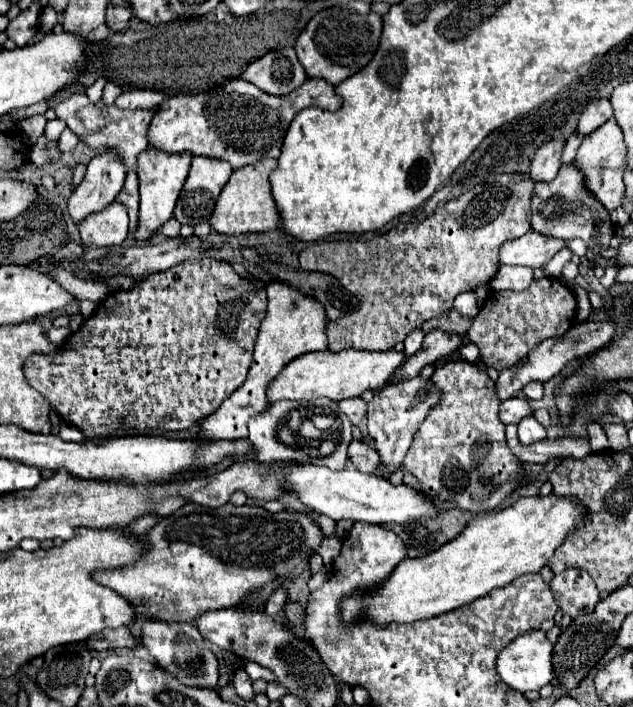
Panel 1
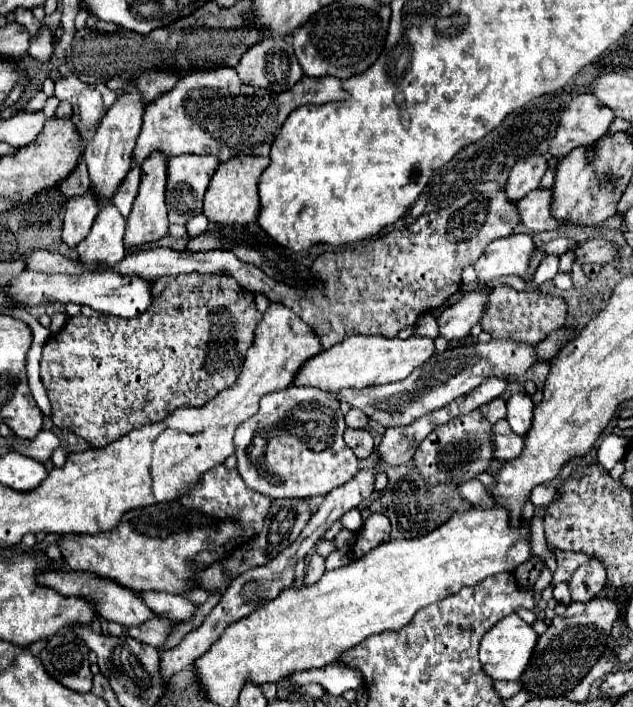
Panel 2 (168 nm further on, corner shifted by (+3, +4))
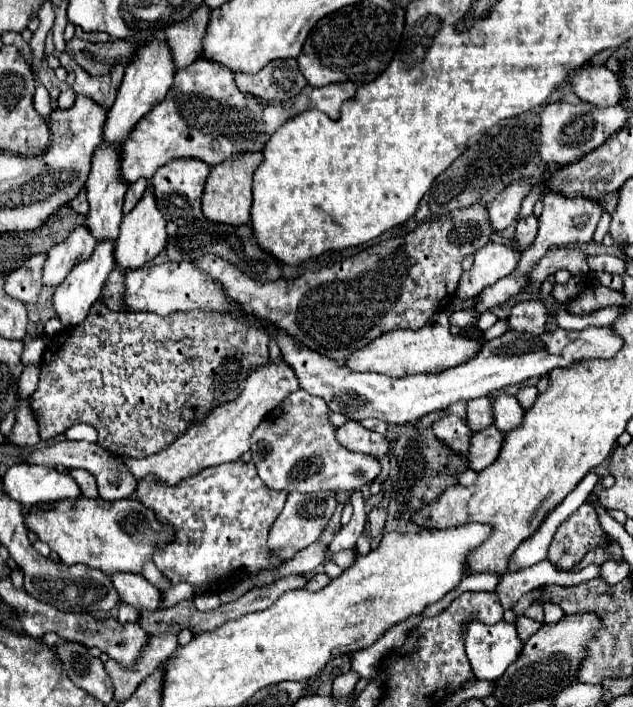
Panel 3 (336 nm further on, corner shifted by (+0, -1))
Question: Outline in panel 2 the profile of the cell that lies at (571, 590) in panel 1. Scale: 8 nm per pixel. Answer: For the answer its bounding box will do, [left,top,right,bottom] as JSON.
[567,560,605,602]

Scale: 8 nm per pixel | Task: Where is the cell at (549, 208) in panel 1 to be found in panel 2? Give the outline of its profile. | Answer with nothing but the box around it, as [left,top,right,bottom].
[517,188,567,232]

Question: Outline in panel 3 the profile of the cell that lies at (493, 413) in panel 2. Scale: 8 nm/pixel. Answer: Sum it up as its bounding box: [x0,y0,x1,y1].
[466,397,494,431]

